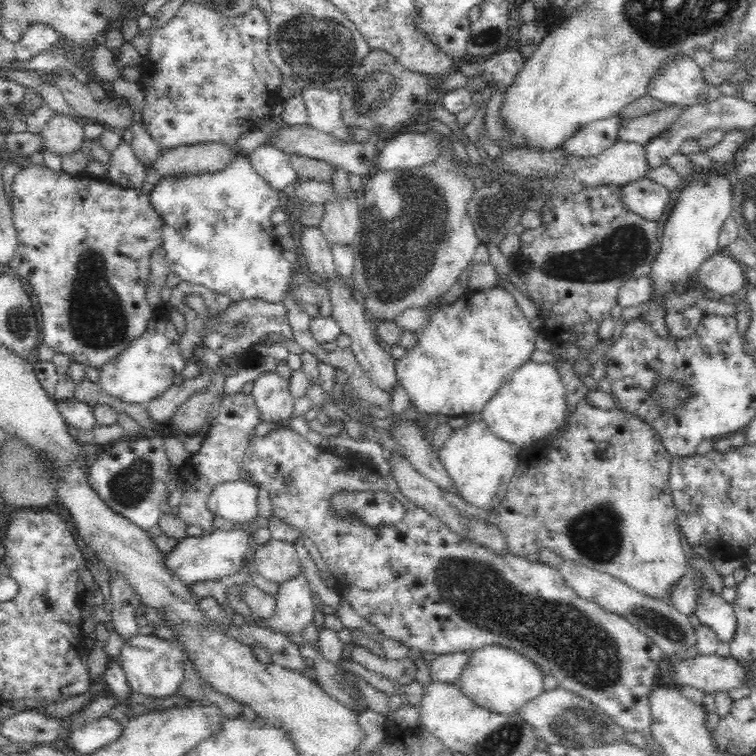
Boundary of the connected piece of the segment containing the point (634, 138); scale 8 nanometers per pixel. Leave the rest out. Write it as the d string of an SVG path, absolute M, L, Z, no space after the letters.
M667 104L660 110L626 121L617 133L619 140L644 145L651 138L663 133L682 113L684 106Z

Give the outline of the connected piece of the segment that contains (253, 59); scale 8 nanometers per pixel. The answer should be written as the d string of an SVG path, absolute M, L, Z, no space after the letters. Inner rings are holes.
M184 2L176 12L176 16L171 18L164 26L158 27L151 34L148 54L142 64L139 65L139 68L140 78L138 84L145 95L141 119L151 138L164 149L204 142L222 142L227 144L227 146L234 146L236 140L245 132L255 127L265 127L269 124L270 109L281 98L278 90L282 82L282 74L269 57L269 23L264 17L264 11L260 10L259 7L254 7L244 16L228 18L198 2Z

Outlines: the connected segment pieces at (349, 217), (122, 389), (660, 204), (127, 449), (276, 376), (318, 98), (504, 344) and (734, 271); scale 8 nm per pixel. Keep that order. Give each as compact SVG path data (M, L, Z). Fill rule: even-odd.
M336 167L331 184L336 189L338 198L323 205L324 218L319 228L330 246L334 244L354 246L358 230L362 226L357 194L350 189L349 175L346 170Z
M157 310L154 316L149 320L146 330L142 336L136 338L127 346L118 356L112 360L108 360L99 370L99 385L104 394L110 394L114 398L120 398L124 402L136 402L142 404L148 400L156 399L157 396L162 395L172 384L174 384L174 376L180 374L186 359L183 358L182 353L178 350L178 332L174 327L172 321L164 310Z
M644 176L623 186L625 208L641 218L658 222L668 210L674 192Z
M125 437L107 445L97 457L88 474L90 487L112 511L120 513L148 532L163 514L166 481L170 476L177 477L179 472L179 467L172 466L168 460L163 438L142 437L135 440L133 437Z
M276 370L264 372L253 380L251 394L263 422L284 422L292 415L295 397L289 386L290 380Z
M322 86L300 89L307 108L307 124L340 140L353 140L350 129L340 119L341 93Z
M502 287L488 288L484 292L472 292L472 294L466 294L464 296L464 310L460 312L460 300L456 300L454 304L446 304L442 306L440 310L436 310L436 304L430 306L432 308L432 318L430 322L413 332L417 336L417 343L414 348L406 348L406 352L402 352L402 356L398 356L398 359L394 359L394 372L397 374L397 382L402 388L405 388L407 395L411 398L414 406L422 412L424 418L429 414L447 414L449 417L453 415L470 415L472 412L482 412L485 404L497 393L497 390L501 387L502 382L506 380L507 376L510 376L511 372L514 372L525 361L530 361L530 356L534 356L534 338L537 333L534 327L529 324L528 319L522 313L522 308L518 307L516 298L507 292Z
M720 251L711 257L708 257L697 270L697 282L702 284L704 288L722 295L726 300L730 300L733 294L740 292L746 288L748 282L745 269L740 262L732 258L729 254Z

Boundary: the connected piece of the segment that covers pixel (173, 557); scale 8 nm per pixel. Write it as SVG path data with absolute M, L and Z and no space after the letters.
M218 529L205 535L186 536L177 540L170 552L164 553L164 562L162 563L166 564L166 568L170 568L170 573L176 575L178 579L182 580L182 583L190 585L204 580L218 580L219 578L228 576L228 574L234 574L242 566L242 560L247 560L249 568L251 568L252 584L260 590L275 596L279 591L279 583L272 583L266 580L254 568L254 552L248 549L248 543L246 543L250 540L251 533L254 533L254 531L242 532L242 530L226 531Z

